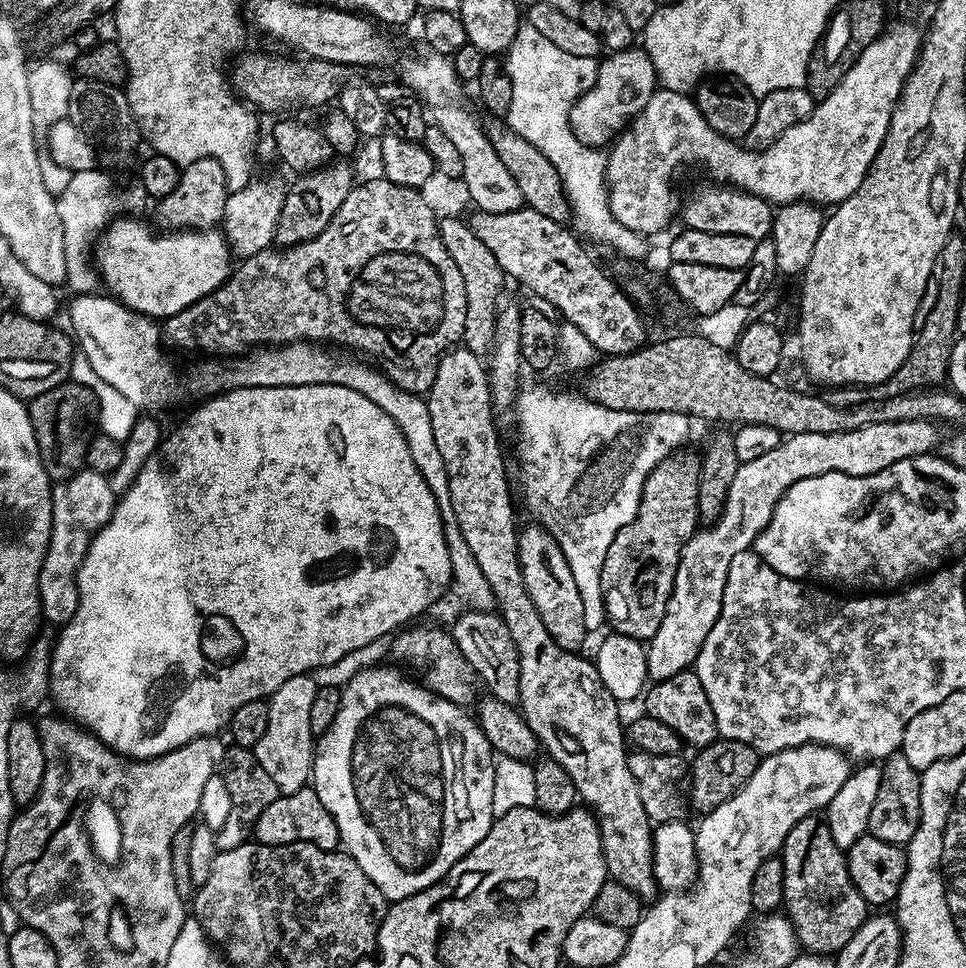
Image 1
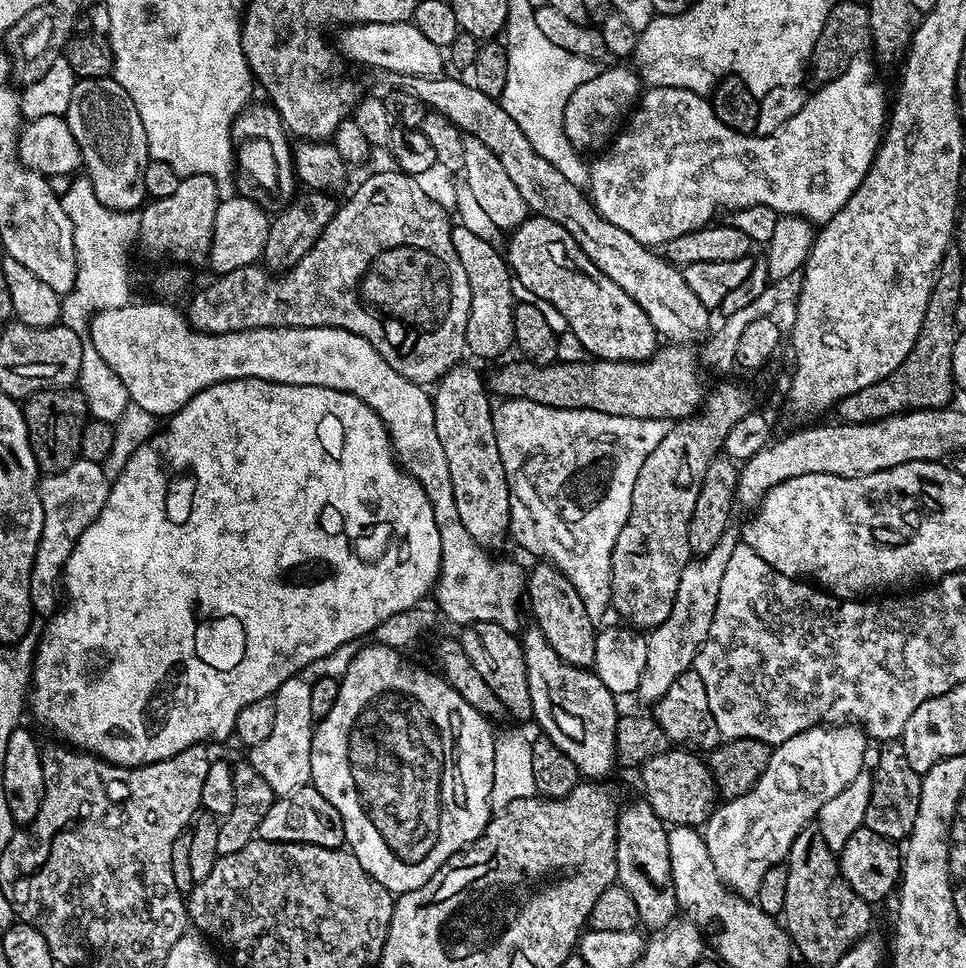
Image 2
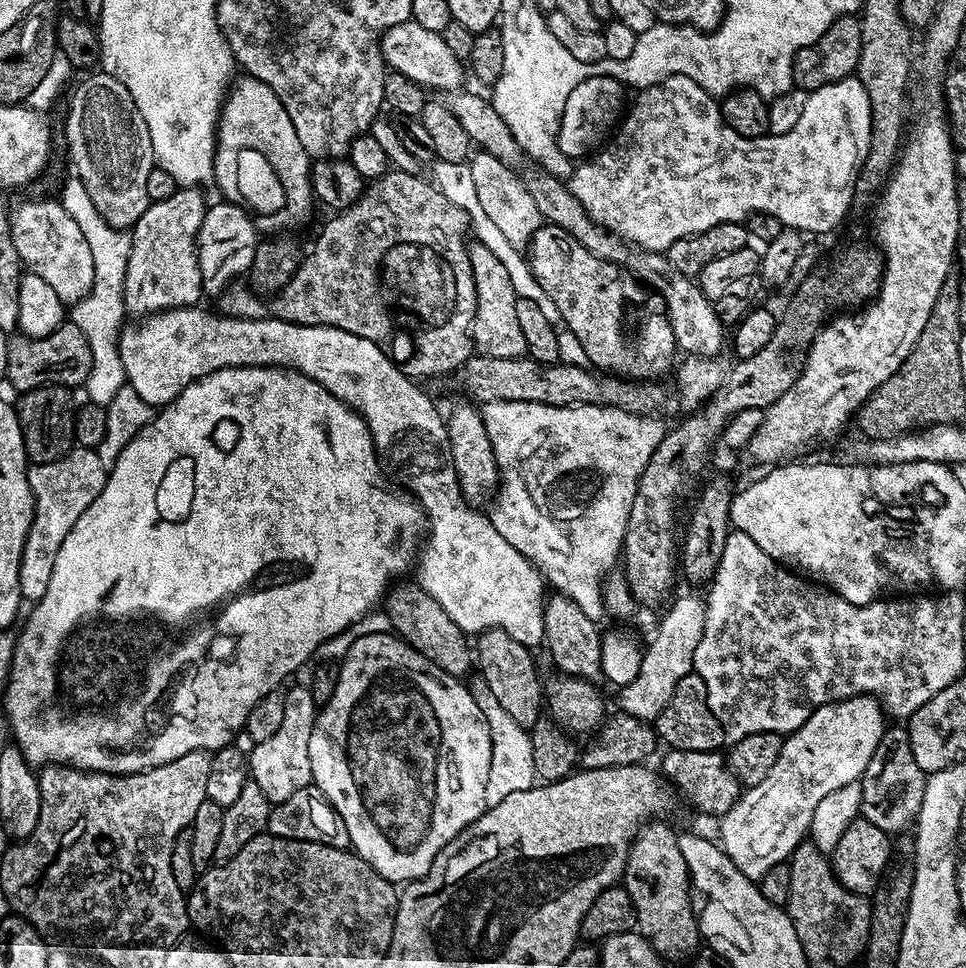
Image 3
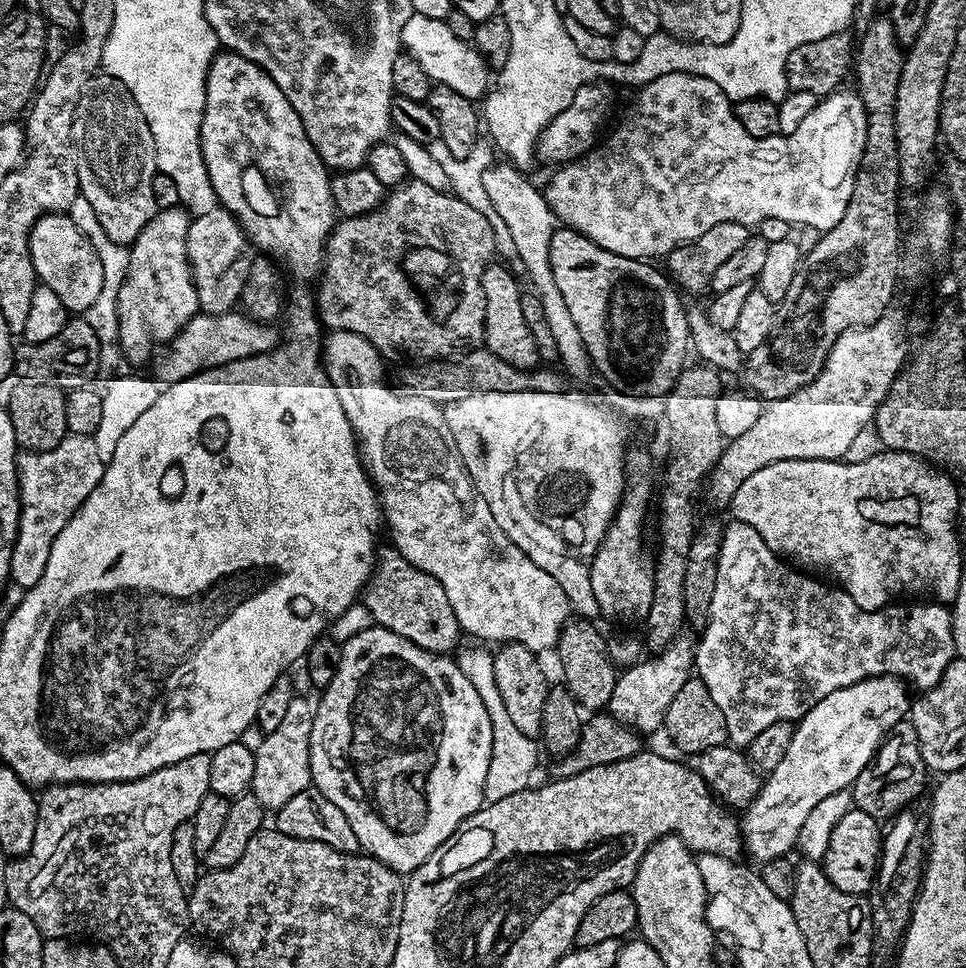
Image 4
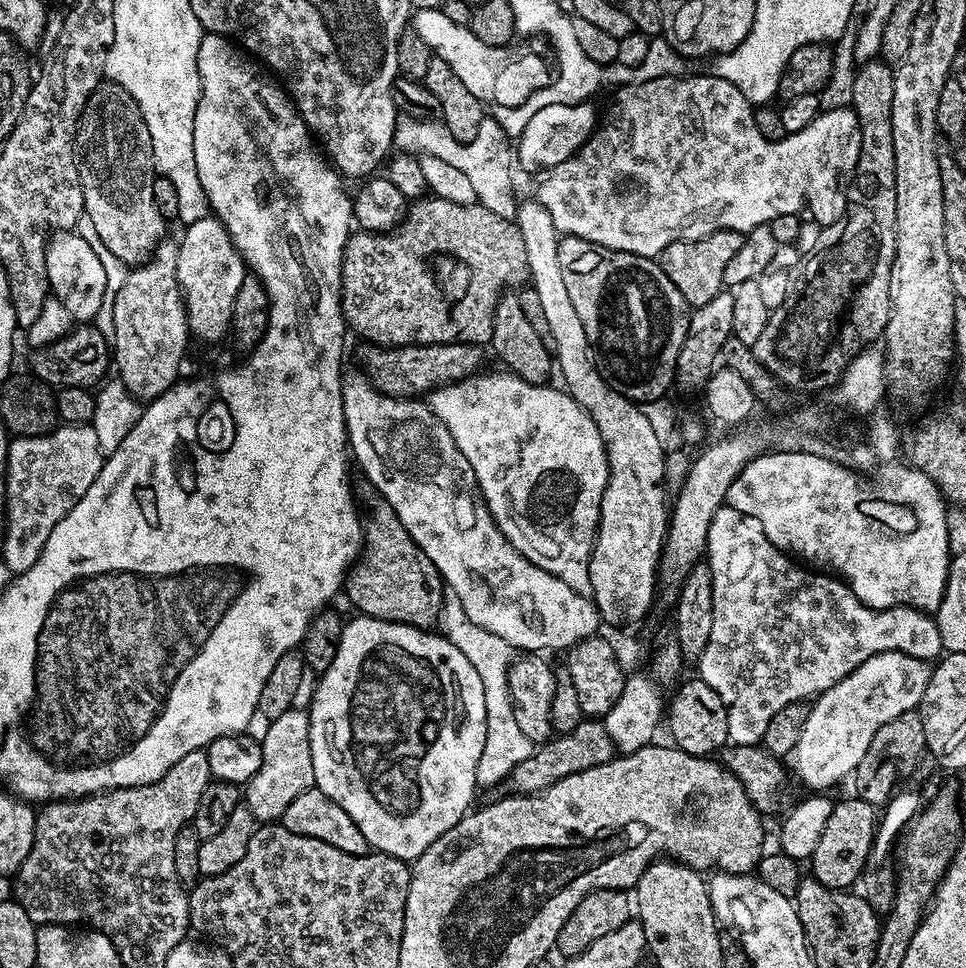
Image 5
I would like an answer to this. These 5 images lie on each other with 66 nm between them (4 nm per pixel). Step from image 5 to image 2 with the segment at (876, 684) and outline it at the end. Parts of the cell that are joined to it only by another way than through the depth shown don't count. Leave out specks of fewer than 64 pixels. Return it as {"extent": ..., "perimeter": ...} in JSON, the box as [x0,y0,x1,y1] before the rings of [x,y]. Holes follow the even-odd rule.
{"extent":[702,726,870,897],"perimeter":[[[817,726],[800,732],[794,738],[773,747],[766,770],[748,793],[735,796],[732,800],[724,800],[707,817],[702,828],[706,850],[721,881],[735,895],[755,897],[766,870],[787,861],[790,846],[794,838],[798,838],[800,831],[809,827],[819,817],[822,806],[826,806],[826,802],[830,802],[834,794],[846,790],[846,786],[850,786],[850,782],[854,782],[854,778],[858,778],[858,774],[865,771],[864,755],[868,752],[868,744],[870,745],[869,737],[859,726]]]}

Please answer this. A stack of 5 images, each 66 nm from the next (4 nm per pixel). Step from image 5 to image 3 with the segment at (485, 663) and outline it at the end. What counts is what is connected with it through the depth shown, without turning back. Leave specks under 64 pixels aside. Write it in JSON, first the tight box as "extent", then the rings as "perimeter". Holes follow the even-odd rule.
{"extent":[470,678,538,806],"perimeter":[[[476,678],[470,684],[472,696],[478,704],[478,710],[486,718],[490,726],[490,742],[492,753],[490,754],[490,774],[486,778],[486,790],[484,791],[484,803],[491,806],[502,802],[509,794],[518,794],[518,790],[526,790],[537,783],[538,777],[534,770],[534,754],[532,753],[532,737],[529,729],[518,726],[502,706],[498,706],[498,698],[490,694],[490,686],[482,678]]]}

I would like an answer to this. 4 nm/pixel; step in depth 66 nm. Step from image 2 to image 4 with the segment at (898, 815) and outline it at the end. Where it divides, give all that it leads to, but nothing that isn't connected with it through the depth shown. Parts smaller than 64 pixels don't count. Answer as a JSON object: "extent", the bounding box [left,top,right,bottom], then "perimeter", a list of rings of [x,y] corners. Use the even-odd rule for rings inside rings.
{"extent":[852,722,926,822],"perimeter":[[[911,722],[898,723],[885,736],[872,761],[852,784],[852,803],[866,814],[870,814],[870,818],[881,822],[891,821],[893,816],[911,805],[908,804],[911,800],[919,798],[920,791],[924,788],[924,775],[926,769],[918,746],[918,734]]]}

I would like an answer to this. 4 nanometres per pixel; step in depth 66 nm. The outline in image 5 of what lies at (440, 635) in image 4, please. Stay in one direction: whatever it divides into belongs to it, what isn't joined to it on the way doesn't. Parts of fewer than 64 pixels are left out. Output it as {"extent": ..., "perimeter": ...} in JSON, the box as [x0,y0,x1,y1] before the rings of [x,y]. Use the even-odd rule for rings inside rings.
{"extent":[346,494,446,630],"perimeter":[[[371,494],[362,504],[368,507],[363,521],[364,542],[355,564],[346,577],[346,596],[357,613],[409,624],[415,628],[432,630],[437,627],[446,597],[446,585],[440,572],[422,554],[422,550],[410,538],[406,526],[394,514],[383,496]]]}

